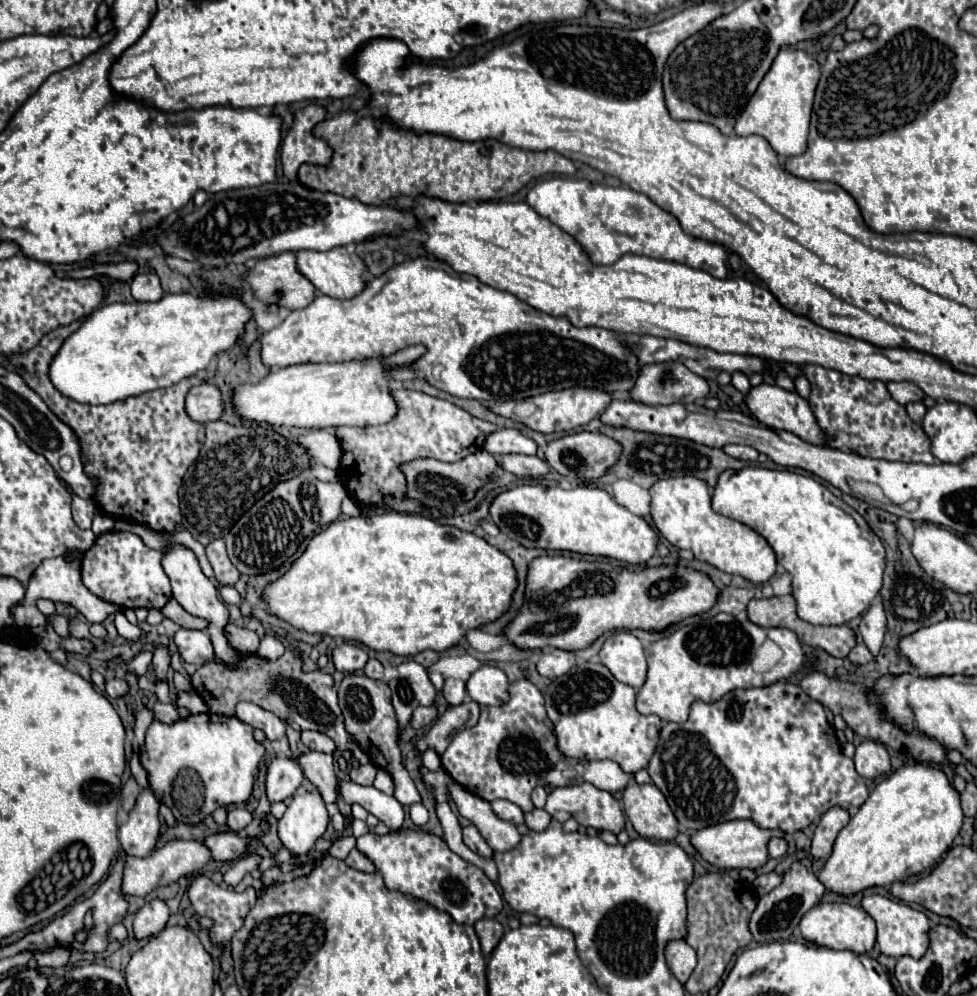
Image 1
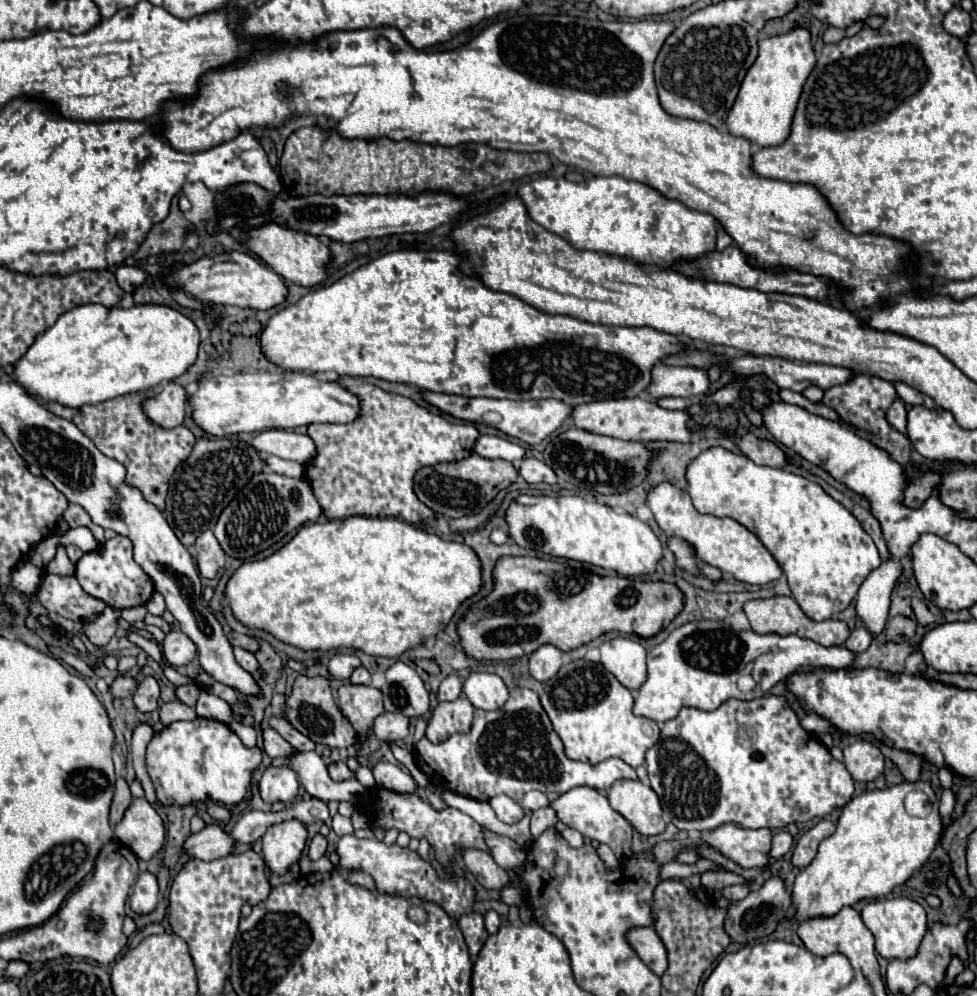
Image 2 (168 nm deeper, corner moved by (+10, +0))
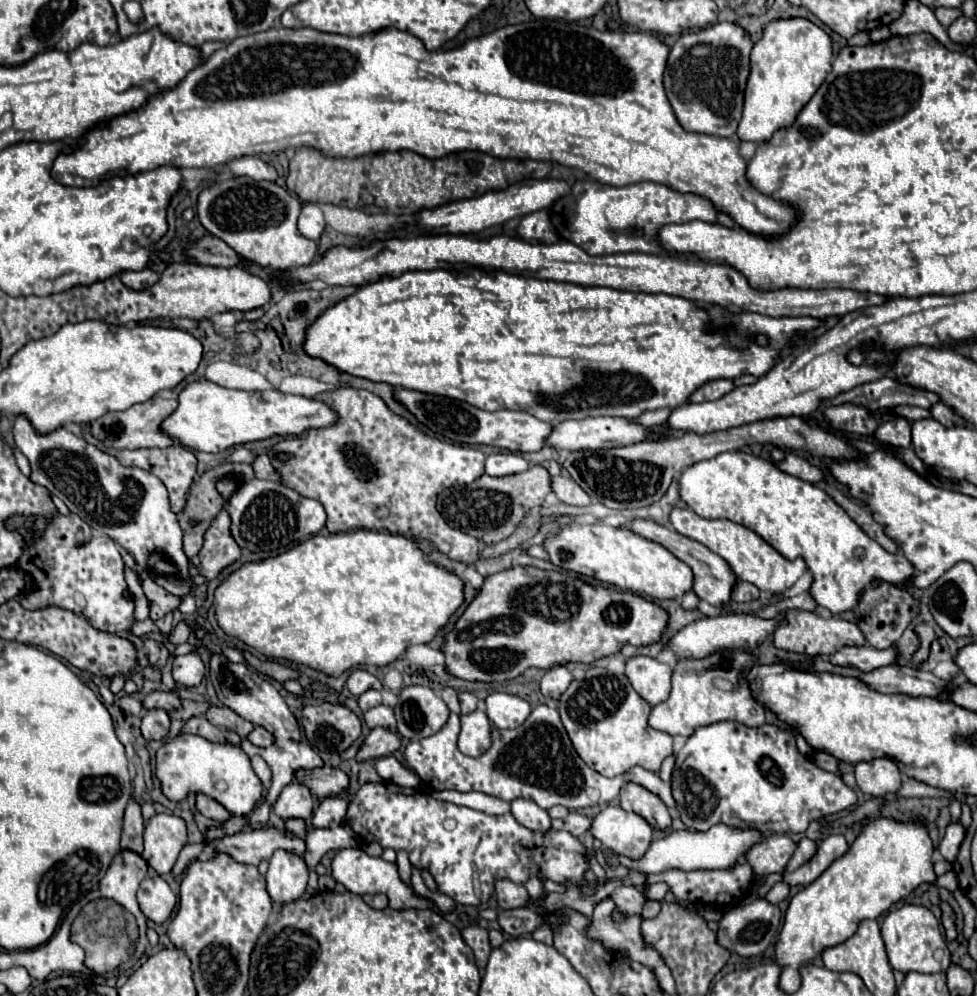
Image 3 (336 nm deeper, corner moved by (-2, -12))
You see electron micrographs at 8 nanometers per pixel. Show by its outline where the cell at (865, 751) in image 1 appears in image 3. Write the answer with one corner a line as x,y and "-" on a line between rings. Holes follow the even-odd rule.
876,758
856,764
856,784
864,794
884,796
900,788
900,770
890,758

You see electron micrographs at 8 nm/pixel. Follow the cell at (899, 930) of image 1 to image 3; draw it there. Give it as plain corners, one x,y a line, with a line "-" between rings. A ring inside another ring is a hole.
906,904
894,912
888,912
880,928
882,928
882,940
886,944
890,966
894,970
904,974
908,972
936,974
950,968
952,954
944,942
944,936
940,934
940,922
928,908

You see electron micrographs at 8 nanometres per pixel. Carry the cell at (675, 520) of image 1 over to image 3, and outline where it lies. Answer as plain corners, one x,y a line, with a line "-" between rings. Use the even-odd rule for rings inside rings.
672,508
670,512
670,522
676,532
682,536
688,536
712,552
716,552
720,558
726,560
726,564
732,568
732,572
744,580
760,588
762,592
772,592
772,594
782,594
786,592
806,570
806,564
802,558
796,560
786,560
780,552
776,552
768,542
764,542
756,532
752,532
746,526
734,524
730,520
704,520
690,508

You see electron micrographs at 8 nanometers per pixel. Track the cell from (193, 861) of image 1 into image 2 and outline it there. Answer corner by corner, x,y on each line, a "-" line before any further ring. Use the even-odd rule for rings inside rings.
210,824
202,832
190,834
184,842
184,850
188,852
188,856
196,856
200,860
224,858
234,850
234,846
236,840
218,824

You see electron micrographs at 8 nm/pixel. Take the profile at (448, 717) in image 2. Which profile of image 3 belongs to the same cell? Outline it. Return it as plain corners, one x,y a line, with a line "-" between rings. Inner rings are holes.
476,710
460,716
458,748
466,756
480,756
490,748
490,720
486,712

